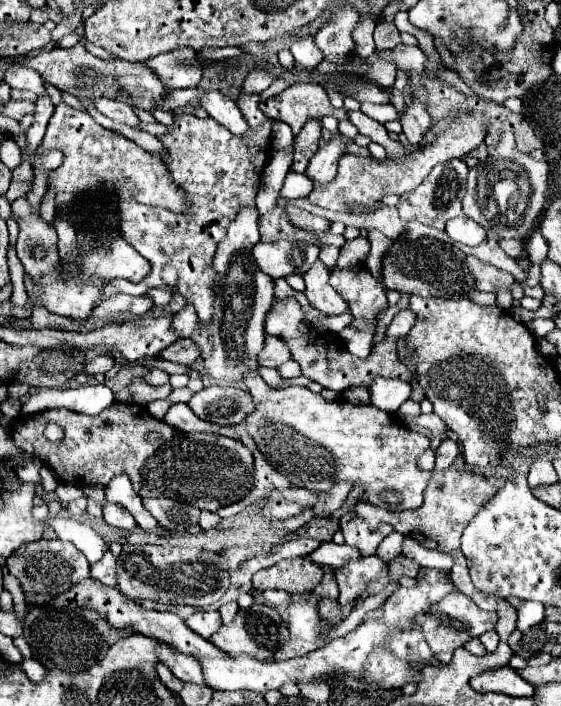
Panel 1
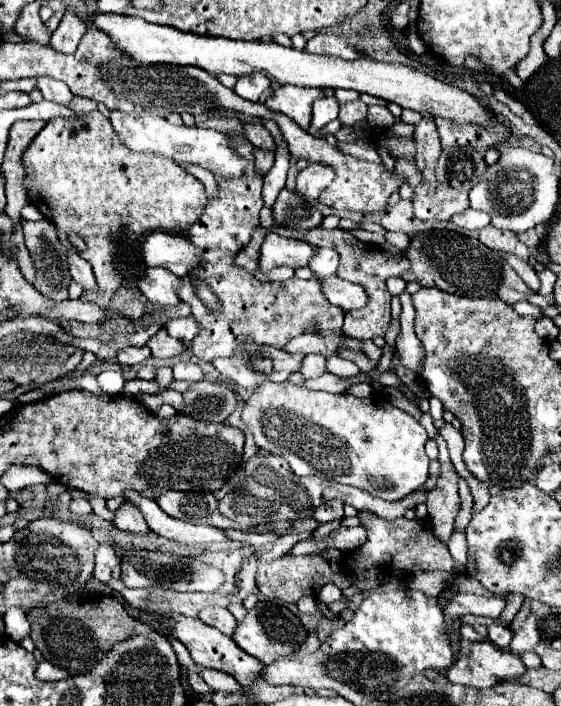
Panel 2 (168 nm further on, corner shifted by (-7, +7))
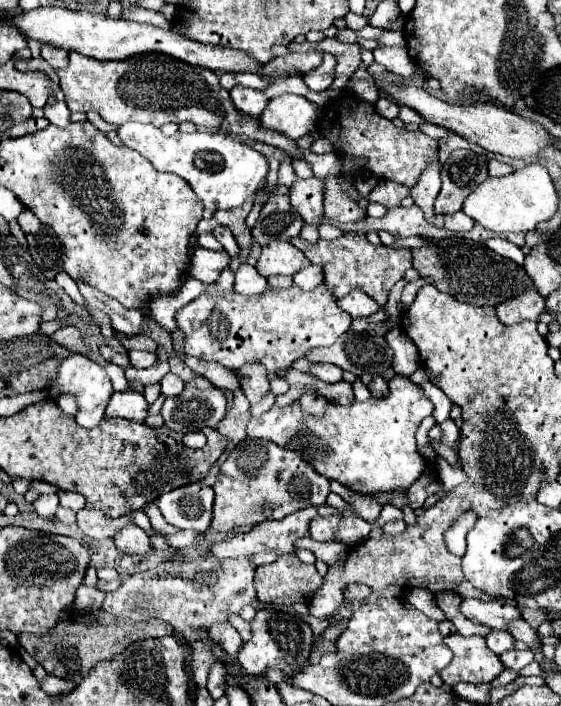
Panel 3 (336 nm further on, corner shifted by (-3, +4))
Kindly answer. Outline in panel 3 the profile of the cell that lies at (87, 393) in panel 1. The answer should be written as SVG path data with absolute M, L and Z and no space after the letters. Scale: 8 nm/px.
M69 354L61 358L57 376L49 384L49 388L57 388L61 394L73 394L75 398L83 394L87 400L85 408L81 410L97 408L105 404L105 400L109 400L109 396L113 394L111 380L105 370L97 362L81 354Z

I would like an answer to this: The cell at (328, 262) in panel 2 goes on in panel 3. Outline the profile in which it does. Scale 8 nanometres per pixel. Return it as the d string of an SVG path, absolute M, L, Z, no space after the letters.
M311 264L309 268L299 270L293 276L293 284L299 286L301 290L307 290L307 292L315 290L321 282L323 282L323 270L321 270L321 266L315 266L315 264Z

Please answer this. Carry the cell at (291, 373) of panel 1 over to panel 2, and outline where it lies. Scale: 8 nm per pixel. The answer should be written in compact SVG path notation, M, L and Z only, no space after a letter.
M307 355L303 359L301 365L301 373L309 379L309 377L317 377L325 373L325 357L323 355Z

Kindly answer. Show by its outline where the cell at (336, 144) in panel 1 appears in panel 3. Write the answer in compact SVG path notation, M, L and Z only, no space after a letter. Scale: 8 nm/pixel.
M305 178L291 186L291 206L301 214L305 224L319 224L323 218L323 180Z

